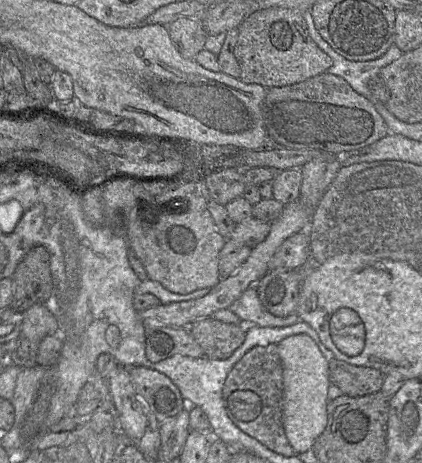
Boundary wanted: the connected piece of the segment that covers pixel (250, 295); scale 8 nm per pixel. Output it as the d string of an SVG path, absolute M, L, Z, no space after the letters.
M256 286L247 288L242 295L228 307L243 324L260 327L286 327L302 321L296 313L277 317L261 304Z

